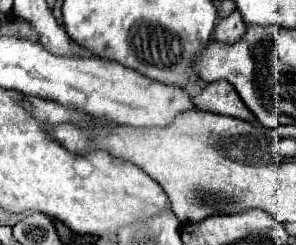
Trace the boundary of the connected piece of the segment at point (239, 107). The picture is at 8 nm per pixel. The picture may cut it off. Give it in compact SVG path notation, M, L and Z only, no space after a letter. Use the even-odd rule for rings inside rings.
M228 81L208 83L192 101L202 111L214 111L220 115L238 117L238 119L244 119L250 123L254 121L254 115L250 113L250 109L246 109L246 105L238 97L236 89Z

